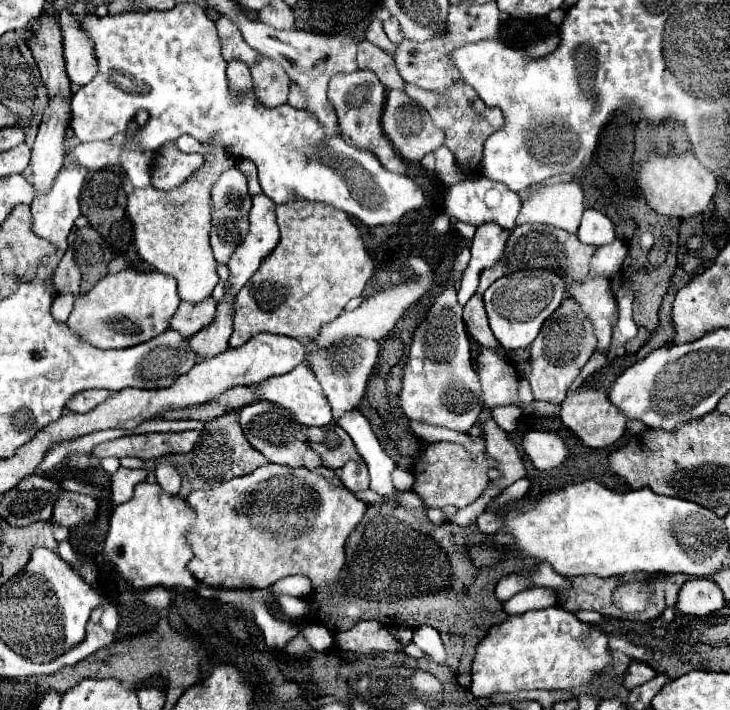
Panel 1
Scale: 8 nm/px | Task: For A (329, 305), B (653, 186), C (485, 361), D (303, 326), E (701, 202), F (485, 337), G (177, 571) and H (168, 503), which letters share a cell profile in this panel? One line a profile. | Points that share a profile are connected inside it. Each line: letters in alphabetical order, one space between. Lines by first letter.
A D
B E
C
F
G H

